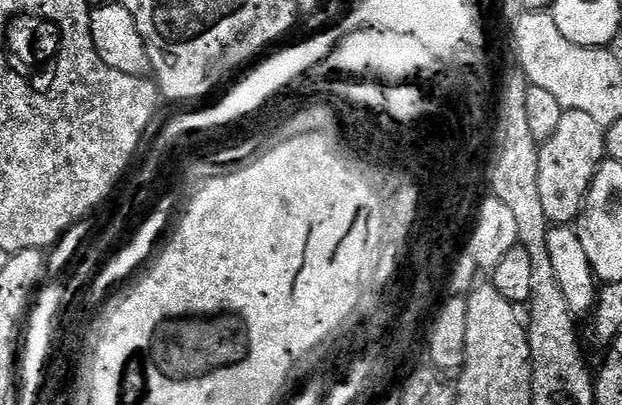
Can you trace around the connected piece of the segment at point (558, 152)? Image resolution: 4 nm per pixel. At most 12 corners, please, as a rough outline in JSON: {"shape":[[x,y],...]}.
{"shape":[[564,110],[539,147],[549,223],[579,219],[606,158],[589,113]]}

